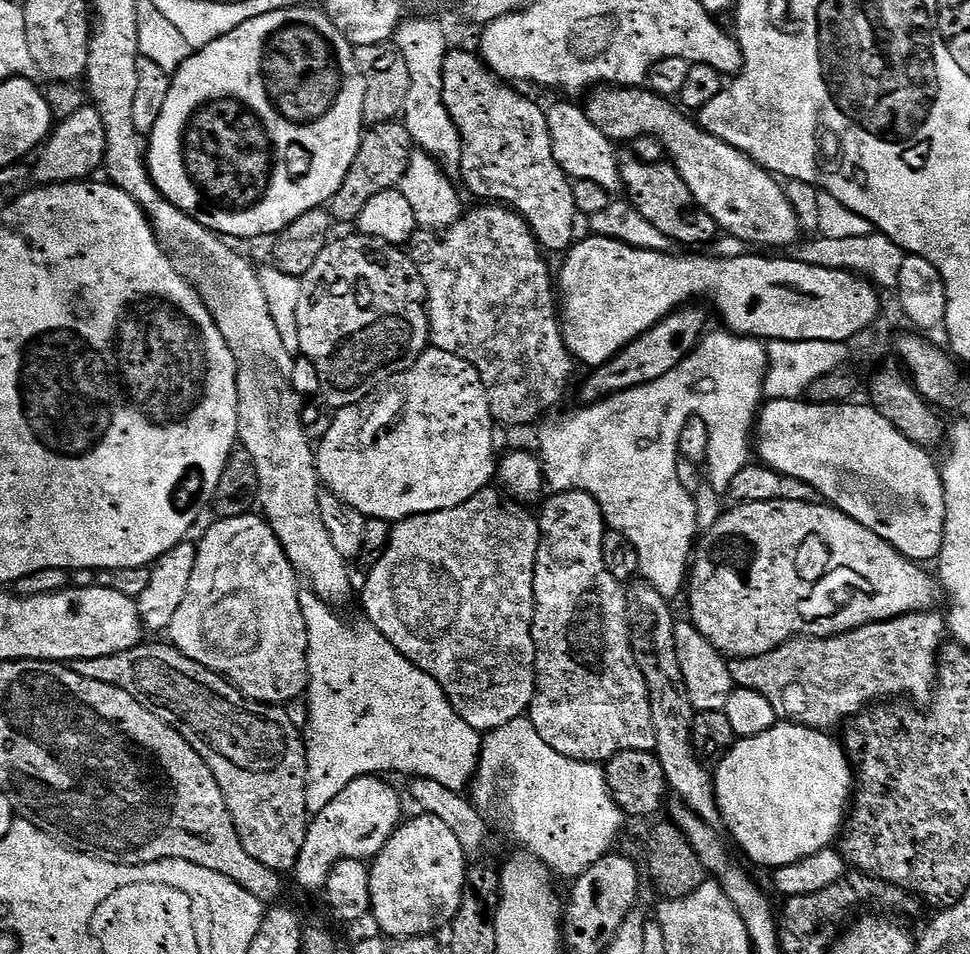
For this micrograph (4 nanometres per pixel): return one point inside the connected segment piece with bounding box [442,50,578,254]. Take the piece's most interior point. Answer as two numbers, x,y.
507,157

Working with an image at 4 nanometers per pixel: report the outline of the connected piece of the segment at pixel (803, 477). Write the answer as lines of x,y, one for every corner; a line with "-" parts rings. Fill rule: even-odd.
807,399
799,400
768,400
767,403
759,410
758,415
758,456
759,463
773,468
776,472
786,474
790,478
798,478
802,482
806,482
810,486
814,486
821,497
833,508
839,510
842,514
846,514
850,518
854,518
854,522
862,522
862,526
866,526
866,530
874,530
874,534
878,534
878,538
882,538
886,542
890,542
890,546
894,546
908,560
917,562
928,562
924,560
935,561
939,552
942,550
943,530
946,526
946,506
945,506
945,488
941,480
940,468
931,460
929,449
919,448
914,442
910,442
910,438
906,438
899,432
895,426
886,418
882,418
882,414
878,414
878,410
873,408
871,403
856,404
857,402
849,402
846,404
809,404

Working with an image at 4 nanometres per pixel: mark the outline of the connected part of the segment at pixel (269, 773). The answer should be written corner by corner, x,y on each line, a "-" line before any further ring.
145,643
141,647
122,650
106,658
73,660
70,666
82,674
82,678
106,682
118,690
126,690
126,694
150,710
150,714
162,718
162,722
178,730
178,734
182,734
182,738
186,738
186,742
190,742
193,750
204,759
206,766
210,766
222,790
222,798
226,798
234,830
238,830
238,838
246,854
250,854
250,858
258,858
262,866
270,866
275,872
291,873
302,854
302,844
306,842
310,823
310,813
306,806
308,750
301,729
300,732
296,729
295,722
284,713
283,707
261,704
258,700
243,696
231,680
186,658
171,643
163,643

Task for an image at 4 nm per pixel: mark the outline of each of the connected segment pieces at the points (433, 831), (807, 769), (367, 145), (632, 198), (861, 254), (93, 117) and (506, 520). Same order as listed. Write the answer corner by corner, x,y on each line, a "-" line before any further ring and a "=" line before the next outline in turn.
416,814
413,820
405,819
386,842
386,846
382,846
382,850
376,859
371,861
368,869
372,903
370,916
371,919
376,919
377,926
381,928
377,929
388,938
431,936
439,933
439,928
447,929
458,914
464,897
466,887
464,863
466,857
462,850
462,842
454,838
454,833
440,819
427,814
=
777,722
773,728
766,730
766,734
757,736
746,736
737,739
732,748
724,755
724,761
715,765
714,779
716,781
716,801
720,807
722,824
732,831
736,844
756,864
761,864
767,870
775,870
786,866
790,862
798,862
812,854
818,854
824,848
833,847
846,824
846,813
850,808
850,801
854,796
854,769
848,759
848,753
844,751
839,743
831,740
829,733
814,728
804,728
801,724
791,722
=
389,122
386,124
373,124
370,130
365,131
358,154
342,182
342,186
330,201
330,213
333,221
352,220
359,221
362,210
366,210
366,202
370,198
378,198
378,194
391,192
399,185
410,165
414,145
408,127
403,122
=
625,155
619,161
620,182
623,191
628,191
627,203
632,204
654,226
654,230
662,230
666,238
670,238
677,245
680,244
708,244
717,239
718,229
714,218
706,214
703,206
696,201
694,194
690,194
690,186
682,182
678,170
671,162
647,164
636,159
635,156
=
873,232
859,238
832,238
815,237
816,240
802,240
791,244
786,250
787,259
796,262
805,262
806,265
822,266
823,269
838,269
854,272
865,279
869,279
879,289
897,289
900,285
902,262
905,258
904,249
893,242
889,236
=
86,106
78,110
78,114
70,114
70,118
59,121
53,127
52,135
38,152
40,157
36,160
35,183
43,186
87,181
91,172
101,171
105,154
106,126
103,125
102,114
94,106
=
489,486
453,508
397,520
382,558
371,565
372,573
364,584
367,623
373,624
411,664
435,678
454,710
481,734
525,715
536,693
532,623
540,521
528,512
525,505

